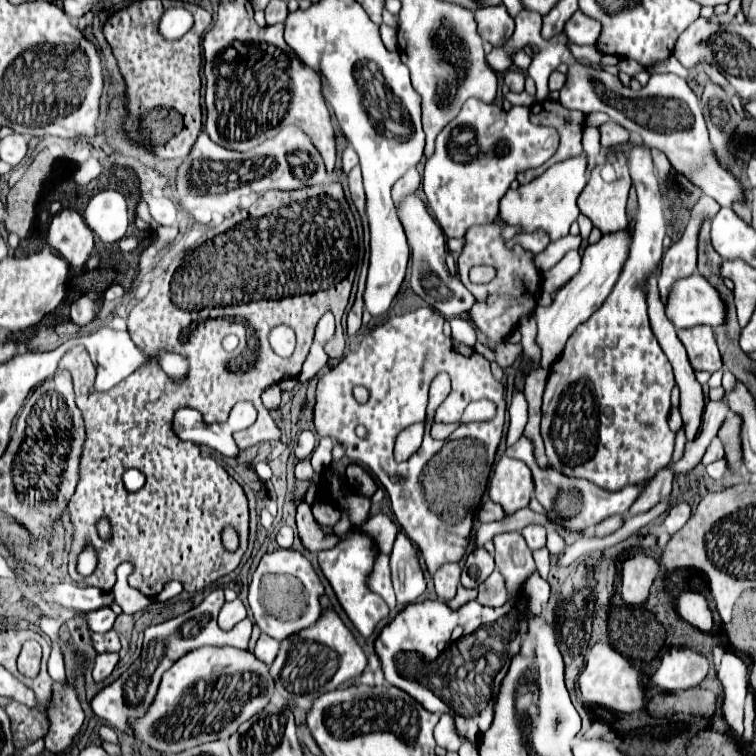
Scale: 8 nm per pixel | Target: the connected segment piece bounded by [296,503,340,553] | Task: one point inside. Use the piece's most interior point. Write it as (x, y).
(313, 538)

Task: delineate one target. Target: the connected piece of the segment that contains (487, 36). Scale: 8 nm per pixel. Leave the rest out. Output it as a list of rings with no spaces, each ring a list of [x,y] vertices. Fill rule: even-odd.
[[[504,5],[482,7],[474,13],[478,35],[492,47],[502,47],[514,33],[514,19],[508,15]]]

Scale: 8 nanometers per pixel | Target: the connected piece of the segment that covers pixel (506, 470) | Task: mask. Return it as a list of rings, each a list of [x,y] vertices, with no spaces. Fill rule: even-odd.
[[[502,457],[490,475],[488,497],[502,505],[504,513],[510,515],[522,507],[528,507],[528,501],[534,493],[534,481],[526,463],[510,457]]]

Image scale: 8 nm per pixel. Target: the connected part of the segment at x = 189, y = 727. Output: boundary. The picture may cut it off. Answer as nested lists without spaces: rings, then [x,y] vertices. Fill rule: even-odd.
[[[200,647],[164,673],[150,711],[134,721],[134,733],[140,743],[160,753],[180,753],[214,739],[228,739],[240,723],[266,707],[272,693],[268,665],[258,661],[254,653],[234,647]]]

